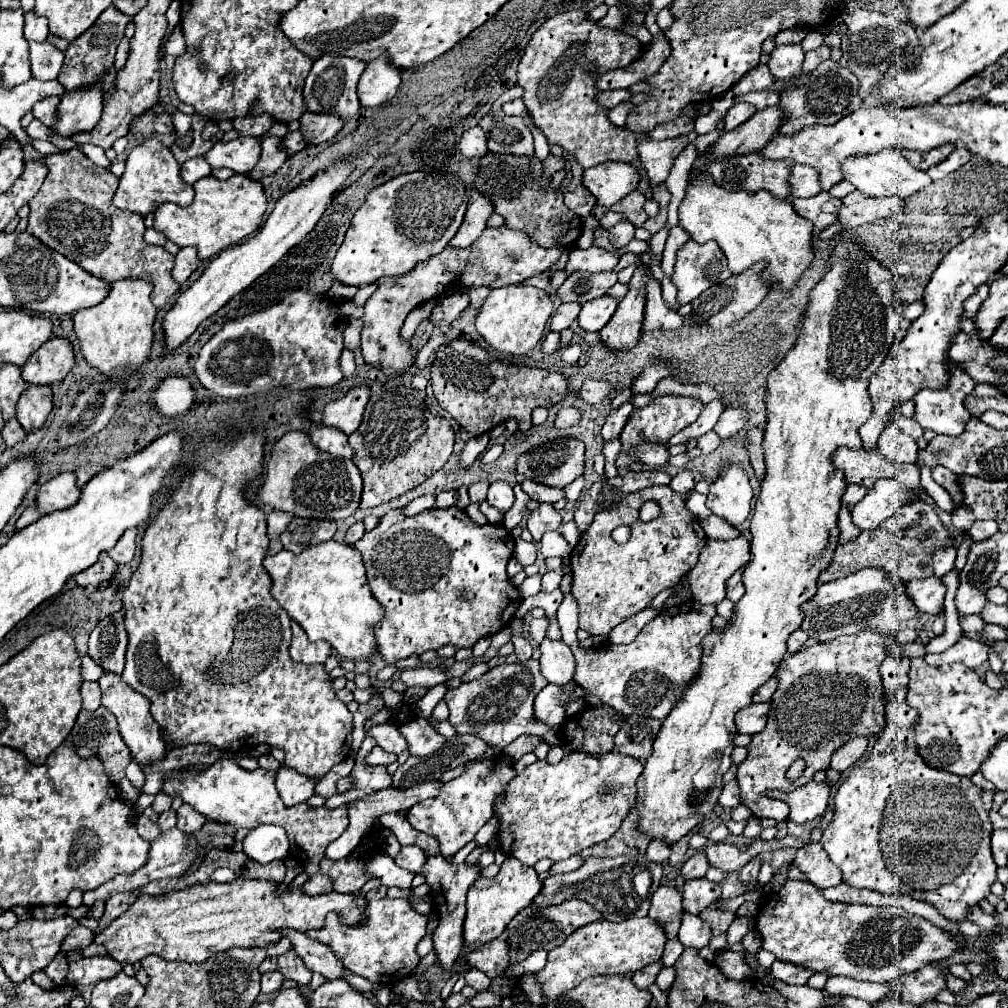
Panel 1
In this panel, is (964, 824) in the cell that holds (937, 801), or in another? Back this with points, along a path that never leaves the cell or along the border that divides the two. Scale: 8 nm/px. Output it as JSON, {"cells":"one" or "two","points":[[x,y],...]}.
{"cells":"one","points":[[949,812]]}

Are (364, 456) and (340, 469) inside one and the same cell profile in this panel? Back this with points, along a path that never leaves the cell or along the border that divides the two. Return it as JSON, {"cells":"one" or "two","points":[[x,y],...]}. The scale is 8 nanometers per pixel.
{"cells":"two","points":[[353,459],[353,462],[357,465],[357,468],[359,468],[359,470],[361,471],[362,476],[362,494],[359,508]]}

